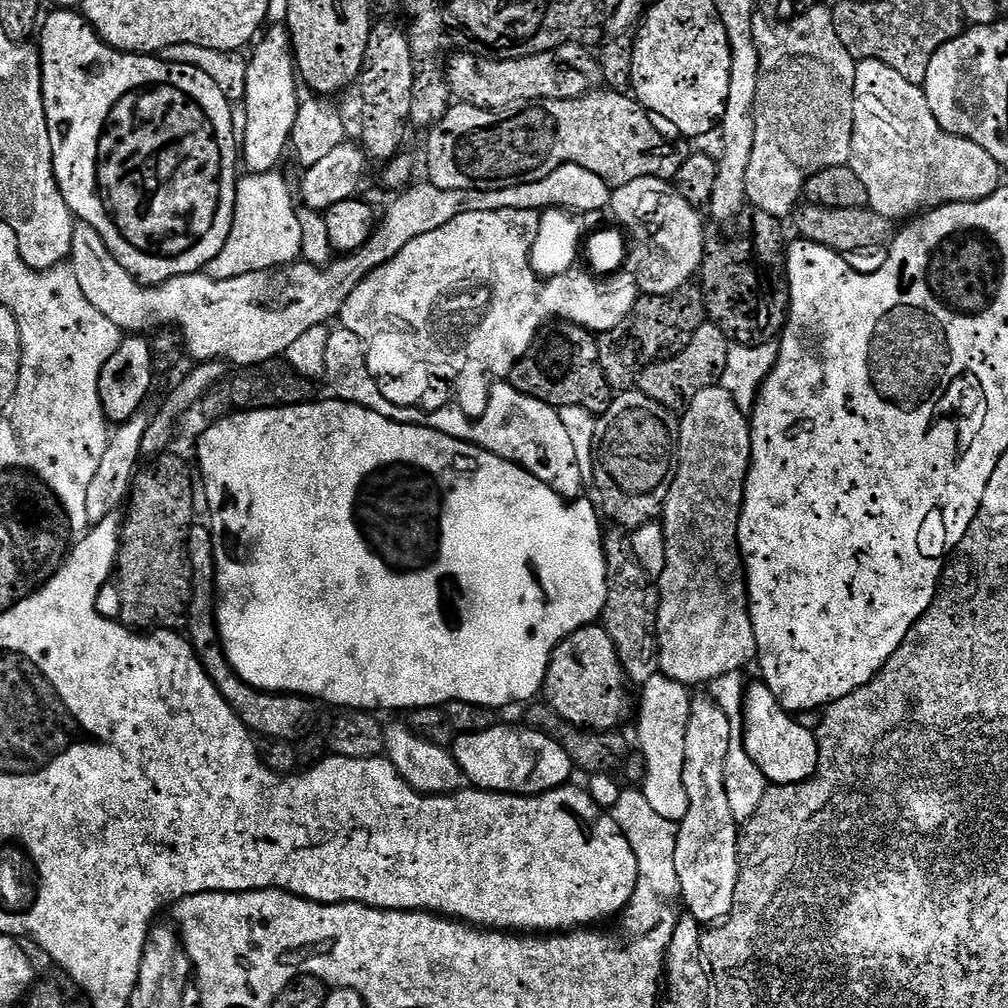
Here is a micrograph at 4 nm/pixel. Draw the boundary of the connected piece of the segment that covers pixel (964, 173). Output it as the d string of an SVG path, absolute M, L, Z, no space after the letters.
M862 60L856 65L856 77L854 78L854 134L852 135L850 166L854 170L854 174L858 174L858 178L862 178L862 186L866 186L868 207L893 222L899 222L899 220L904 222L909 218L921 215L925 210L941 208L947 204L978 202L982 198L990 198L990 194L994 194L1002 186L1000 164L994 162L994 158L990 158L990 154L986 154L986 150L982 150L982 146L975 144L971 138L955 136L944 131L944 127L938 122L938 118L934 118L934 110L930 110L930 102L926 98L923 87L914 82L906 82L906 78L902 78L902 74L898 74L898 70L890 70L890 66L886 66L877 60Z

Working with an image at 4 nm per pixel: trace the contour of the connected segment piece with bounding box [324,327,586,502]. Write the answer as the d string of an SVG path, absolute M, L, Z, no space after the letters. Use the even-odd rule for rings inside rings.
M341 327L331 331L330 342L327 343L326 348L324 376L332 383L332 388L336 391L333 393L350 404L374 410L399 424L423 424L424 427L438 430L450 438L458 438L468 444L477 444L478 447L498 454L503 460L514 462L518 467L534 474L534 478L553 488L559 496L563 496L569 502L575 501L583 493L580 491L584 488L586 476L576 465L576 457L568 447L567 439L562 435L562 418L556 414L552 416L552 420L548 420L547 414L549 415L550 412L548 404L538 398L526 400L527 406L536 408L536 412L531 412L528 408L516 408L512 399L517 393L510 383L497 382L492 385L486 414L478 418L467 416L464 409L459 406L436 406L428 411L420 406L414 408L398 406L385 398L376 382L376 377L370 374L368 354L362 338Z

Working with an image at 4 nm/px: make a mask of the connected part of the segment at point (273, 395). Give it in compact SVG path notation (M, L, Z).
M284 358L252 364L248 368L241 368L233 373L233 376L231 373L204 395L202 408L204 407L205 414L209 416L207 418L209 421L222 420L236 415L237 412L257 412L306 404L313 399L313 381L295 372Z

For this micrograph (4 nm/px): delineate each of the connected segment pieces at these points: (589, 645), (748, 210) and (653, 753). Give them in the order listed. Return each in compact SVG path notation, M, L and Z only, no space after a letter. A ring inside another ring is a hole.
M599 623L579 628L552 652L542 689L543 699L566 722L601 734L611 733L634 716L634 700L628 697L629 681L616 644Z
M751 206L745 207L734 221L736 237L727 244L724 240L704 241L704 260L700 263L698 287L704 293L708 320L720 327L733 345L760 345L775 341L788 323L788 306L792 299L788 293L788 262L786 239L780 229L781 221Z
M658 674L650 682L642 685L644 692L638 696L638 720L640 716L640 748L644 751L644 764L648 767L648 777L642 791L646 802L654 806L662 818L679 822L686 818L688 795L684 784L684 751L688 734L688 719L692 717L693 697L688 696L685 685L671 680L669 676Z

